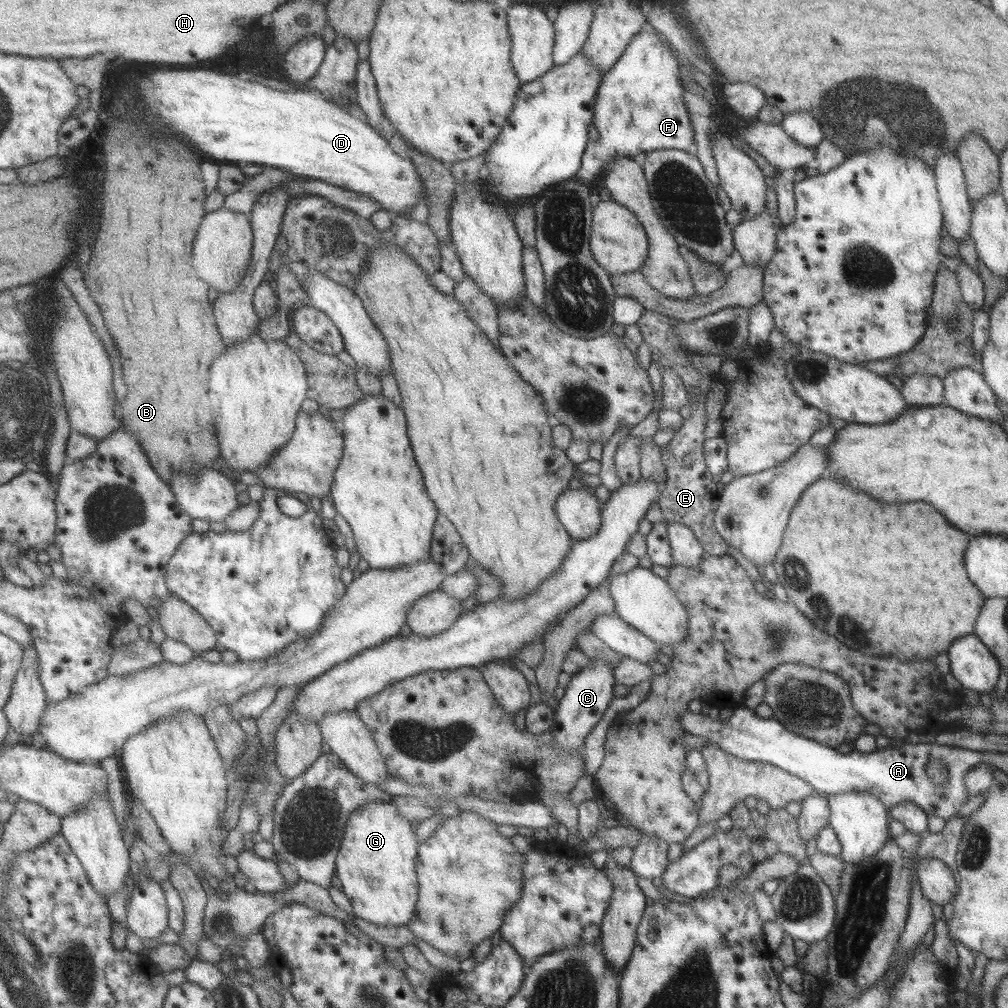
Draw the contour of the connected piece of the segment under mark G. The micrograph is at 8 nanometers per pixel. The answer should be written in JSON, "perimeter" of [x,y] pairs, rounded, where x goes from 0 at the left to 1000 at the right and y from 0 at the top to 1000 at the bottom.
{"perimeter":[[[389,795],[365,798],[357,802],[346,815],[334,857],[335,869],[341,876],[340,883],[347,891],[352,909],[382,920],[406,918],[416,902],[418,888],[415,857],[420,833],[416,830],[414,817],[403,813]]]}

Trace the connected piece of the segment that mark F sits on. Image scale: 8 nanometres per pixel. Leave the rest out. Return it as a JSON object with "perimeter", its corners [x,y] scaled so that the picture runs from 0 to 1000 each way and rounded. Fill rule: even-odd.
{"perimeter":[[[635,31],[621,46],[619,54],[613,58],[595,81],[594,91],[592,92],[590,103],[590,119],[593,129],[593,139],[585,141],[578,154],[578,163],[575,163],[575,170],[571,179],[577,179],[577,182],[587,181],[601,163],[605,164],[611,156],[627,156],[632,151],[640,153],[646,149],[655,149],[671,147],[683,151],[685,145],[688,143],[688,126],[685,120],[684,111],[681,102],[677,98],[680,91],[680,84],[675,78],[675,63],[671,56],[665,49],[665,43],[657,40],[653,36],[653,31],[642,32]]]}

